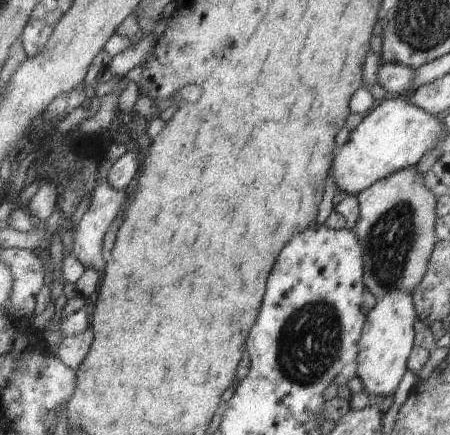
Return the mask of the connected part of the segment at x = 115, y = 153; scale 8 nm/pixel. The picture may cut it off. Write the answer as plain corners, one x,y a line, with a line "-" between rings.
114,141
107,147
106,159
98,169
95,181
97,181
97,189
94,189
91,201
89,202
89,209
84,213
79,223
75,226
74,237
74,257
86,268
93,267
97,271
103,271
105,267
105,254
103,251
103,239
111,227
111,223
117,219
121,207
125,203
127,193
125,189
115,189
111,187
108,181
108,173
110,167
121,157
128,148
127,143
116,144

